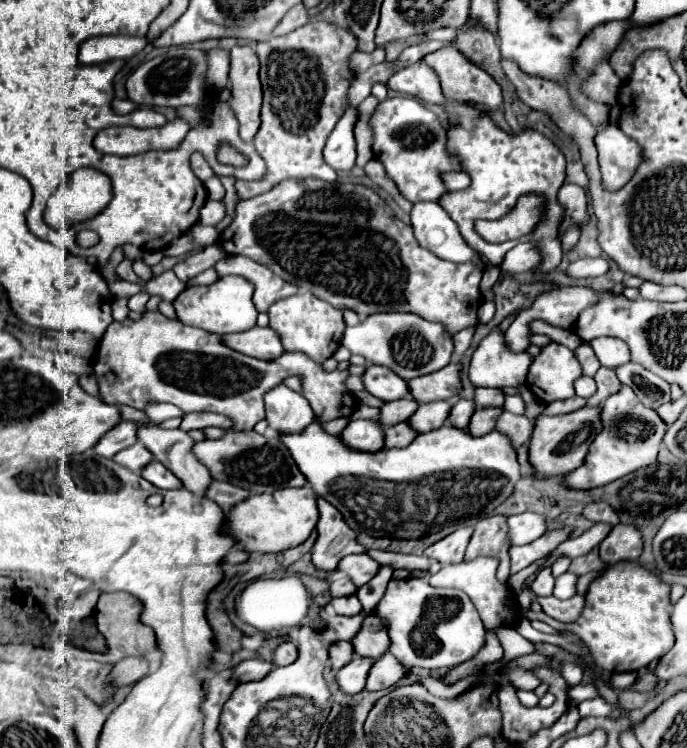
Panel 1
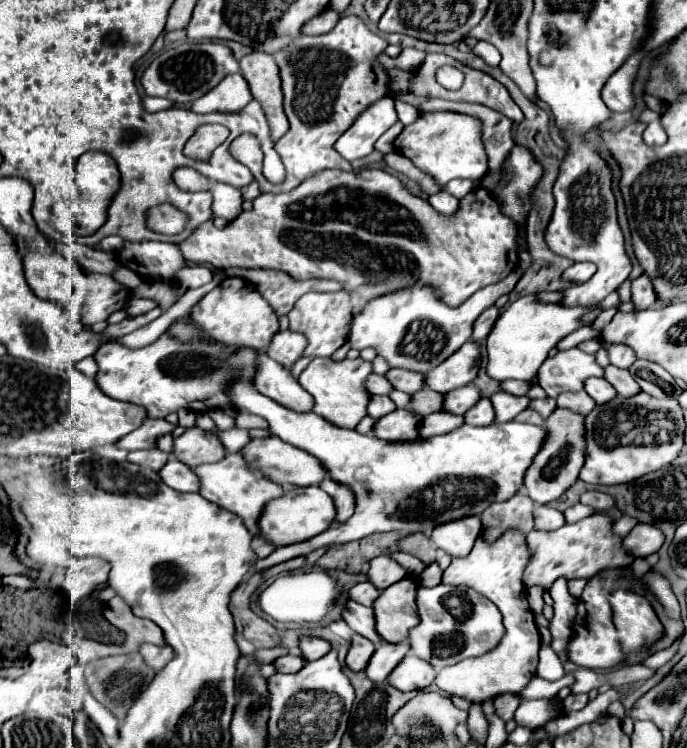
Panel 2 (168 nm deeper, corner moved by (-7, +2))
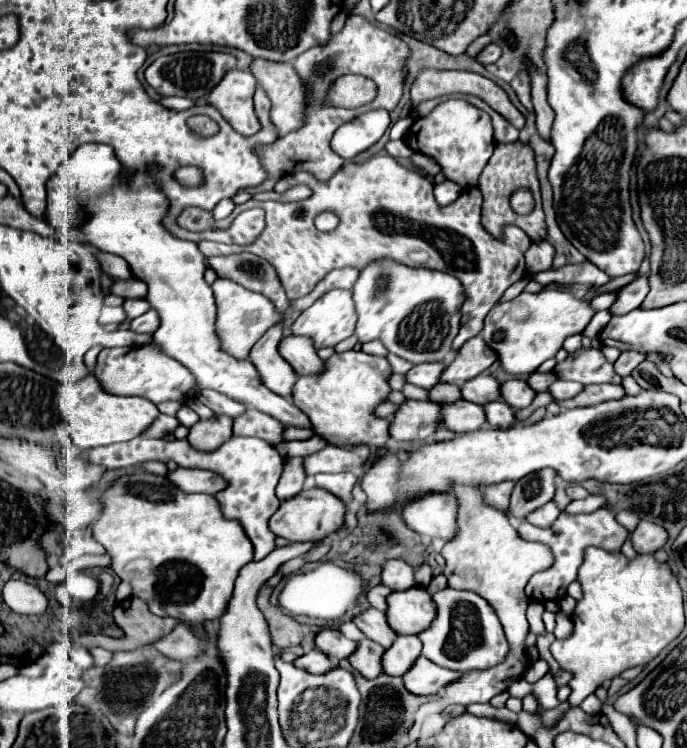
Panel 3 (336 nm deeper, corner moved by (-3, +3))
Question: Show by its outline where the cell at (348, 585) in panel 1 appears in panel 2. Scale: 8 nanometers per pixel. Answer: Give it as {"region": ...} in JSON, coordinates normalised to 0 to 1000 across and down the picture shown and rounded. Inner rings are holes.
{"region":[[[537,777],[514,782],[505,793],[508,793],[508,798],[511,798],[511,801],[517,801],[520,806],[528,806],[528,809],[537,809],[537,811],[543,811],[546,801],[552,798],[552,790],[549,790]]]}

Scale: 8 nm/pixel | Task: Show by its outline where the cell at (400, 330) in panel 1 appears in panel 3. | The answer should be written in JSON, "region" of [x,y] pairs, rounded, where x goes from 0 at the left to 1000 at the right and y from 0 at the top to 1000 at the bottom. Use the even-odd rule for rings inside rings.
{"region":[[[557,345],[543,348],[543,353],[534,353],[534,358],[523,364],[511,393],[523,422],[517,449],[525,460],[555,455],[566,471],[590,481],[624,484],[645,481],[656,468],[656,457],[668,444],[671,406],[677,401],[674,382],[662,369],[627,358],[598,358]],[[549,366],[563,366],[563,388],[557,393],[546,390]]]}

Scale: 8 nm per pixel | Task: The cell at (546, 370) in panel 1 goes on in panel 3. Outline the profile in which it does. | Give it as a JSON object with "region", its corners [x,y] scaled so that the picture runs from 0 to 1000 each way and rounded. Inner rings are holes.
{"region":[[[840,468],[828,473],[822,484],[814,484],[808,489],[808,500],[817,508],[837,508],[846,513],[878,513],[878,511],[895,511],[904,513],[904,503],[895,500],[892,487],[884,484],[875,468]]]}

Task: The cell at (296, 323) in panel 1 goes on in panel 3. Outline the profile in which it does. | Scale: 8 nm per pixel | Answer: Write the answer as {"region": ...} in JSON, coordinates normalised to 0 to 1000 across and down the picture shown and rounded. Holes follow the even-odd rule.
{"region":[[[482,388],[438,417],[424,436],[426,447],[450,449],[459,465],[491,463],[517,444],[520,422],[508,388]]]}

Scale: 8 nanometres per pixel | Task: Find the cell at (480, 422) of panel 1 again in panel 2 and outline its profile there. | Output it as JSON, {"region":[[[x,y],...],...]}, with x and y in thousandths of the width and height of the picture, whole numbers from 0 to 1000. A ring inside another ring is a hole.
{"region":[[[726,523],[715,531],[715,539],[721,547],[721,563],[735,566],[735,563],[750,560],[750,555],[755,555],[767,544],[770,531],[750,531],[735,523]]]}

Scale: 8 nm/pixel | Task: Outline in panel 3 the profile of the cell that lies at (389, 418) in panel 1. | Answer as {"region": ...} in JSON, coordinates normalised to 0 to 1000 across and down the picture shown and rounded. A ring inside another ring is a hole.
{"region":[[[639,511],[633,519],[627,519],[627,535],[639,540],[659,540],[662,535],[671,535],[671,513],[651,513]]]}

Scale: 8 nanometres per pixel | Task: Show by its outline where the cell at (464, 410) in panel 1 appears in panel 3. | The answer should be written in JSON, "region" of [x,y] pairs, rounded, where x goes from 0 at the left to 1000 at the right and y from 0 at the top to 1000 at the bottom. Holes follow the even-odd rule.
{"region":[[[721,535],[715,540],[706,540],[706,551],[709,551],[709,567],[715,572],[732,575],[732,572],[744,572],[744,567],[753,564],[750,545],[735,540],[732,535]]]}

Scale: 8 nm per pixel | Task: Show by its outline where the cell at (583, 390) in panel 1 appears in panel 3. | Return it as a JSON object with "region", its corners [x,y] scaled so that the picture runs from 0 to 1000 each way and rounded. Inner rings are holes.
{"region":[[[860,513],[837,535],[809,536],[818,547],[834,547],[849,543],[866,543],[884,535],[904,535],[910,529],[907,516],[898,513]]]}

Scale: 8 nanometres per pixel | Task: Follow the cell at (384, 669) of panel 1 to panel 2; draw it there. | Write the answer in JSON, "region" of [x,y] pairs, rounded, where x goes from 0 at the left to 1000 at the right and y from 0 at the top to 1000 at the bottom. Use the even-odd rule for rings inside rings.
{"region":[[[595,873],[572,894],[569,905],[563,905],[563,913],[575,916],[575,921],[581,924],[613,924],[622,916],[627,916],[630,908],[633,908],[630,892],[622,884]]]}

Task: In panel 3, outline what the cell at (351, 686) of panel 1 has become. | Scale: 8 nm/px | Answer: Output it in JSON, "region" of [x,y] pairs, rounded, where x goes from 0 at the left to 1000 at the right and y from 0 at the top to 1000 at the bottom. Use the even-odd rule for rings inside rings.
{"region":[[[578,850],[572,864],[557,874],[557,893],[566,904],[587,904],[592,893],[610,880],[613,874],[613,856],[601,850]]]}

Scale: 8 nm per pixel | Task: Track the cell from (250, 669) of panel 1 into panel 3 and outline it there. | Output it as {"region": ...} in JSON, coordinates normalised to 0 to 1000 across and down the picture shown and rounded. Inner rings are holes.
{"region":[[[456,869],[456,872],[432,880],[429,890],[441,893],[441,896],[447,896],[453,901],[476,901],[476,898],[482,898],[482,893],[491,893],[491,885],[482,877],[476,877],[473,872]]]}

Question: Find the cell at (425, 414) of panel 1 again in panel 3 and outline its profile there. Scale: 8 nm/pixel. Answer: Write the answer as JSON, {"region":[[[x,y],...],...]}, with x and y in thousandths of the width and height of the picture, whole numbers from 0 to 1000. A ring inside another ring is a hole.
{"region":[[[709,497],[691,503],[691,508],[677,511],[671,516],[671,521],[674,521],[674,532],[677,535],[686,535],[686,537],[700,540],[700,543],[709,540],[709,537],[721,537],[721,535],[729,532],[726,511],[715,500],[709,500]]]}

